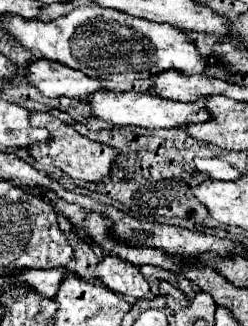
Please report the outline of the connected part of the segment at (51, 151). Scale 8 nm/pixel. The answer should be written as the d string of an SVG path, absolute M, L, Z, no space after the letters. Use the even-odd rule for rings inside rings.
M52 119L46 127L50 131L50 137L46 141L42 141L42 143L30 145L30 155L38 163L58 167L66 175L70 175L72 179L80 179L80 181L102 181L110 173L110 169L114 165L114 159L118 157L118 149L116 147L92 141L92 139L80 135L72 125L56 121L56 119Z

